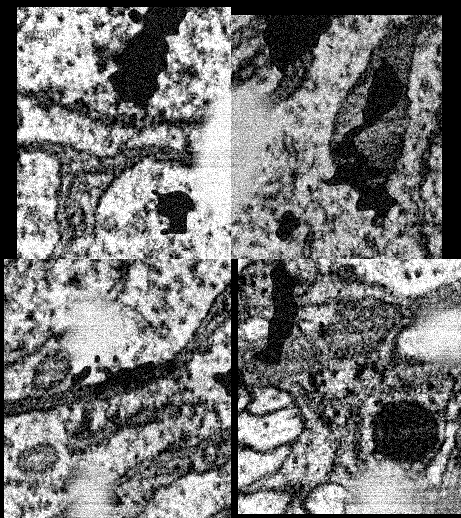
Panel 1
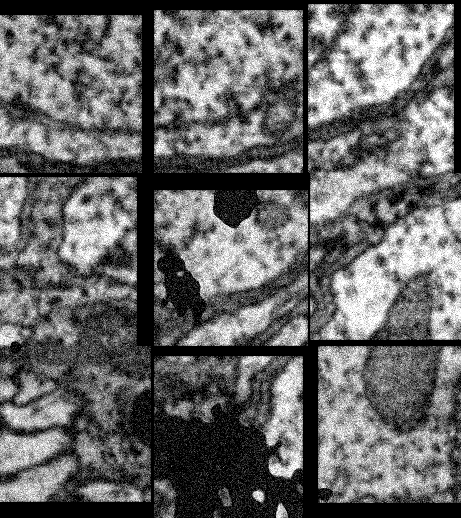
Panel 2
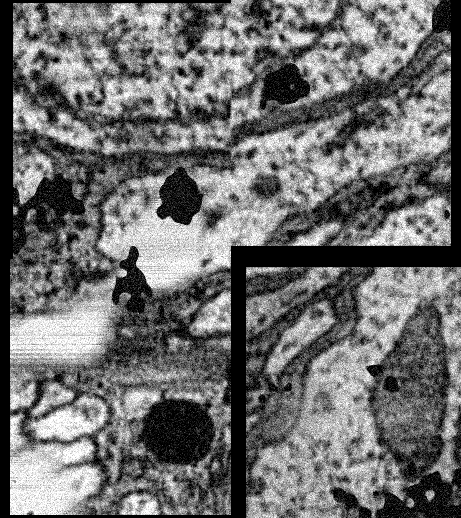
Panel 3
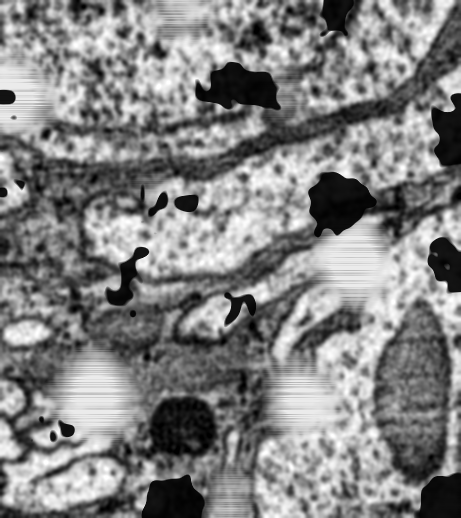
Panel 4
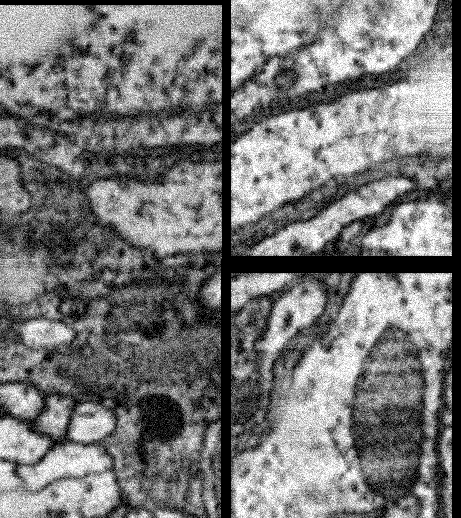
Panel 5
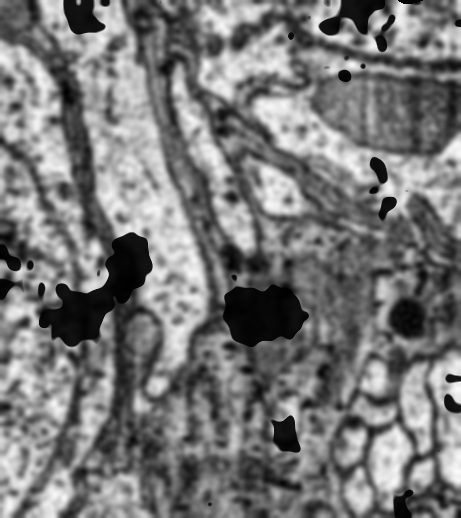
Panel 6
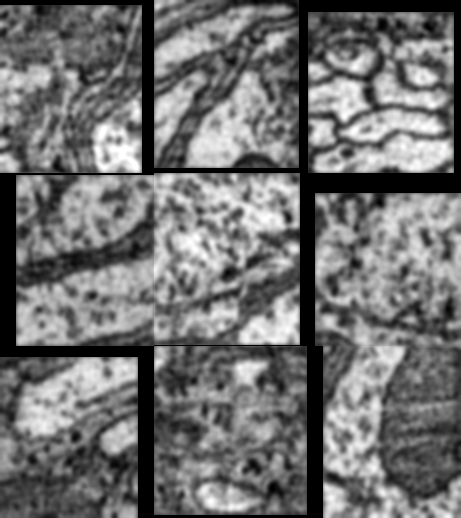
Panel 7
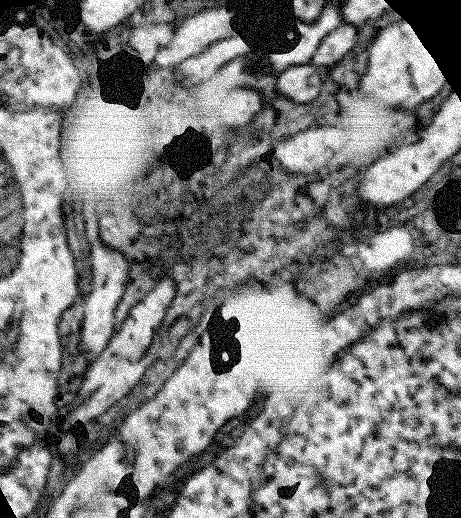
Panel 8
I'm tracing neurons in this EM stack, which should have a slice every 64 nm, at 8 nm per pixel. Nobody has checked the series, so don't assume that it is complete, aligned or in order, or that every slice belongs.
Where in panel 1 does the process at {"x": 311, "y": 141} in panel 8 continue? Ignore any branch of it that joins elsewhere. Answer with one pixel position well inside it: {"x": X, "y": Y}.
{"x": 257, "y": 328}

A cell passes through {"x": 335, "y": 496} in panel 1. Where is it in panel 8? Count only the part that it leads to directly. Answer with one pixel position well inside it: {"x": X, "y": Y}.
{"x": 146, "y": 41}

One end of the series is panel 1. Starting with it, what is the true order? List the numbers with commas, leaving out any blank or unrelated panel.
1, 2, 3, 4, 5, 6, 7, 8

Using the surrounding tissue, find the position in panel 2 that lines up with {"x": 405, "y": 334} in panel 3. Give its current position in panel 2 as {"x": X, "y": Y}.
{"x": 393, "y": 321}

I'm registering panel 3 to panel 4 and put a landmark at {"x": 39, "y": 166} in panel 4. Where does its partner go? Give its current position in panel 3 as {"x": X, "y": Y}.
{"x": 65, "y": 160}

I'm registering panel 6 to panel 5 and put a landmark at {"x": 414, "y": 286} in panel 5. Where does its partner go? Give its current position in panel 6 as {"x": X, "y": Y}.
{"x": 263, "y": 80}

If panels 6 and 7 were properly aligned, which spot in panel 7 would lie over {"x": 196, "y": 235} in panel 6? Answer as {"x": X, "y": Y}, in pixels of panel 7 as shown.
{"x": 98, "y": 403}

